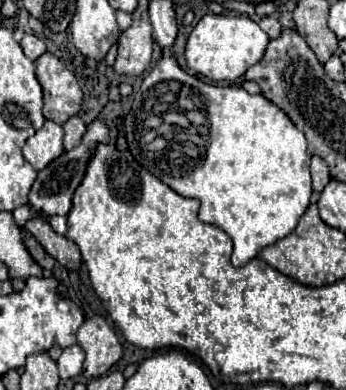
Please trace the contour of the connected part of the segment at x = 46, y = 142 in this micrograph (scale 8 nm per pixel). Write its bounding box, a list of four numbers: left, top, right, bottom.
[22,120,64,170]

